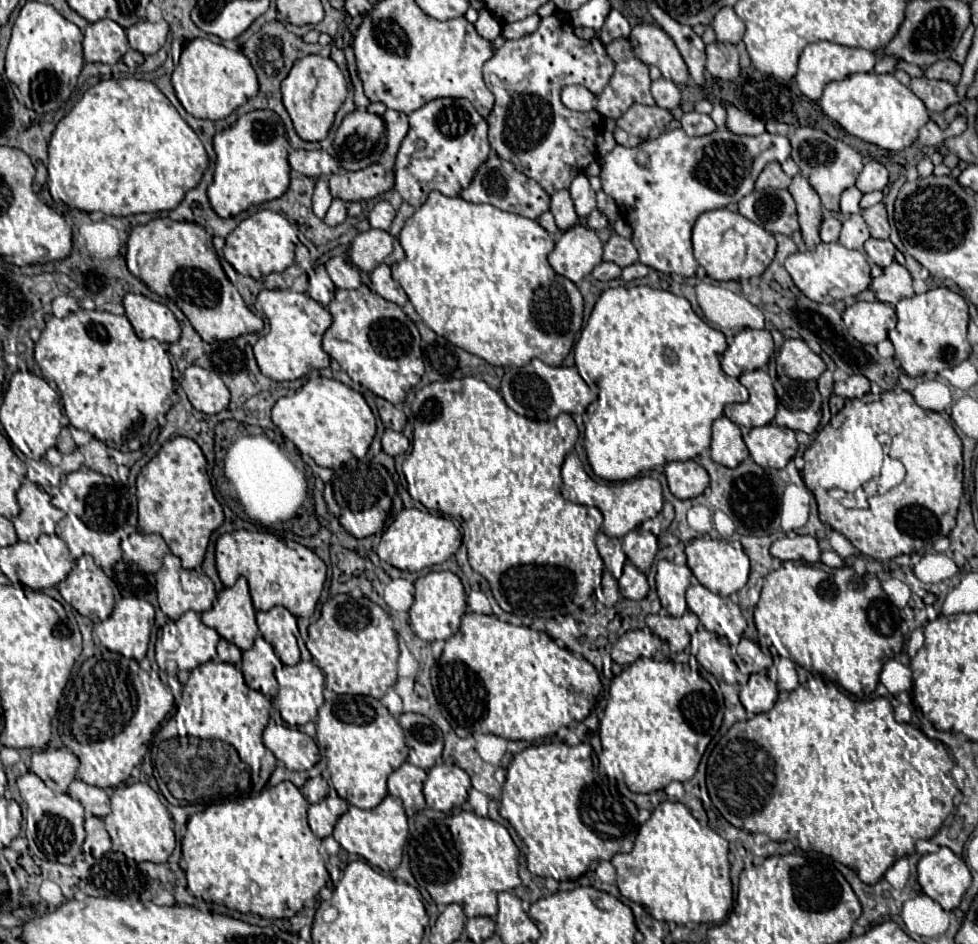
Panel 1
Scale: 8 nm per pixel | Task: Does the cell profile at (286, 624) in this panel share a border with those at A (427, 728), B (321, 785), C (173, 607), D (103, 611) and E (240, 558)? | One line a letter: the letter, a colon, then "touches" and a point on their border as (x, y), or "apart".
A: apart
B: apart
C: apart
D: apart
E: touches (281, 606)

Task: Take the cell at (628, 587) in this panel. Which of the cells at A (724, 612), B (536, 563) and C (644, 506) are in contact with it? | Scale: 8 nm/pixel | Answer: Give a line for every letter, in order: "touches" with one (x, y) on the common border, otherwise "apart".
A: apart
B: apart
C: apart

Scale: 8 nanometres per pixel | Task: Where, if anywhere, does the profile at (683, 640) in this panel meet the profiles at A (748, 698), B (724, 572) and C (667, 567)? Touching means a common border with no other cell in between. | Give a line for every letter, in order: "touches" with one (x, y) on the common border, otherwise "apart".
A: apart
B: apart
C: touches (675, 616)

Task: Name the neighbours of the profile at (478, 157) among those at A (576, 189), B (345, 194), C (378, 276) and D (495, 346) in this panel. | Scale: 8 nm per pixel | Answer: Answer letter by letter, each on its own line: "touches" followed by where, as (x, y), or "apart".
A: apart
B: touches (393, 176)
C: apart
D: touches (439, 192)

